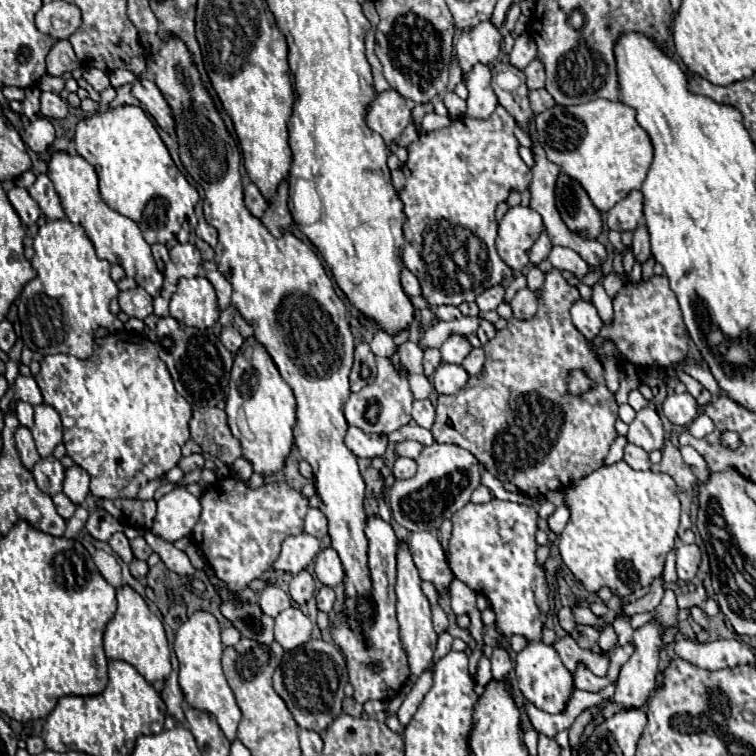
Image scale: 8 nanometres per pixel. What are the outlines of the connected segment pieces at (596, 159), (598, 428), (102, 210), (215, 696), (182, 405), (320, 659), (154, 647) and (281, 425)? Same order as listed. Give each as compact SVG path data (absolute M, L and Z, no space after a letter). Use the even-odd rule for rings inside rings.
M596 99L572 107L554 105L536 115L536 135L548 161L578 181L600 211L610 211L630 191L640 189L652 165L650 137L638 125L636 111L620 101Z
M552 267L544 277L536 315L532 319L508 319L508 327L498 331L496 337L484 345L486 363L482 373L458 393L438 397L436 421L430 429L436 443L454 443L470 451L494 477L514 483L520 493L530 497L544 495L552 489L562 491L572 485L572 481L578 481L586 477L586 473L602 467L610 445L618 437L614 429L618 403L614 393L606 387L604 367L586 337L582 337L570 321L570 305L574 305L578 297L578 289L570 287L562 273ZM574 369L582 369L582 373L594 381L590 391L572 395L566 389L566 377L570 377Z
M56 153L50 159L48 175L56 187L56 193L60 195L66 217L74 225L84 227L86 235L90 237L90 241L96 247L96 255L110 263L122 265L128 277L130 277L130 273L134 273L134 281L138 283L138 287L146 289L152 297L158 297L162 291L162 285L164 285L164 275L156 267L150 245L144 241L138 225L132 219L120 215L118 211L110 209L102 201L100 191L98 191L98 175L96 175L94 167L88 161L84 161L80 155L70 157L66 153Z
M200 611L188 617L176 633L174 639L174 653L180 661L180 689L184 693L186 703L192 709L198 709L202 713L214 715L216 723L220 725L222 733L226 735L228 741L236 741L236 729L240 723L240 707L236 705L236 699L232 695L232 689L228 687L220 657L222 657L222 643L220 643L220 627L214 615Z
M120 331L120 333L112 333L112 335L106 335L102 339L96 339L94 341L94 353L92 357L88 359L76 359L74 355L46 355L42 361L40 361L40 373L34 377L40 391L42 391L42 397L44 397L44 403L54 407L62 419L62 427L64 427L64 445L66 445L66 455L82 469L88 471L90 475L90 493L96 497L96 499L118 499L118 497L136 497L138 489L144 487L148 481L168 473L172 467L178 465L182 453L182 445L190 439L190 429L188 429L188 423L190 423L190 417L192 417L192 407L190 403L174 389L174 383L172 383L172 377L166 369L166 365L162 363L162 359L158 357L158 351L156 351L156 345L152 341L148 341L144 335L138 335L138 333L130 333L130 331Z
M310 639L302 647L284 653L278 671L274 673L274 691L288 705L298 727L322 733L334 721L334 717L340 715L344 695L340 691L338 667L346 667L340 649L334 643L326 643L322 639Z
M122 587L116 593L118 611L114 619L106 625L104 633L104 651L110 661L126 661L130 663L150 685L164 683L170 677L170 647L166 641L166 633L162 621L148 609L144 599L130 587Z
M248 337L234 357L230 393L226 399L228 425L242 445L242 457L252 463L254 473L264 477L278 473L294 447L292 429L296 425L296 399L290 385L280 377L274 361L254 337Z

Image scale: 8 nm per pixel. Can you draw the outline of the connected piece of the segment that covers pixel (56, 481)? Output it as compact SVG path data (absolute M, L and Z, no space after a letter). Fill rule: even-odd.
M52 455L40 459L40 461L34 465L32 475L34 475L34 479L36 479L38 489L44 491L46 495L54 497L54 493L60 493L60 491L62 491L64 467L62 467L60 461L54 459Z

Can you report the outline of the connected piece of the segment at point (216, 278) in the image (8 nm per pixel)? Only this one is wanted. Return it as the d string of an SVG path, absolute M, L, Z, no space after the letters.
M204 261L204 271L206 271L206 279L214 285L216 295L218 295L218 307L220 309L228 309L230 307L230 299L232 299L232 285L226 281L226 277L216 269L216 263Z

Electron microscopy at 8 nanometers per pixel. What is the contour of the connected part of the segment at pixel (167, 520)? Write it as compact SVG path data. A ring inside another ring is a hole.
M176 487L158 501L158 513L154 517L152 533L164 541L174 543L192 533L200 517L200 501L188 489Z

